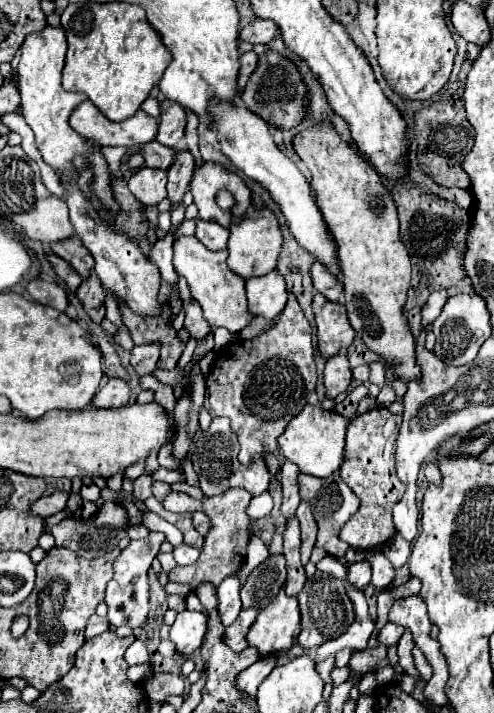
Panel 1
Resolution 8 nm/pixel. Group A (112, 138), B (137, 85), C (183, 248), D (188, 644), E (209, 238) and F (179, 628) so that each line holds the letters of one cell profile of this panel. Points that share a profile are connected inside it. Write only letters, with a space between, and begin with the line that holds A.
A
B
C
D F
E

